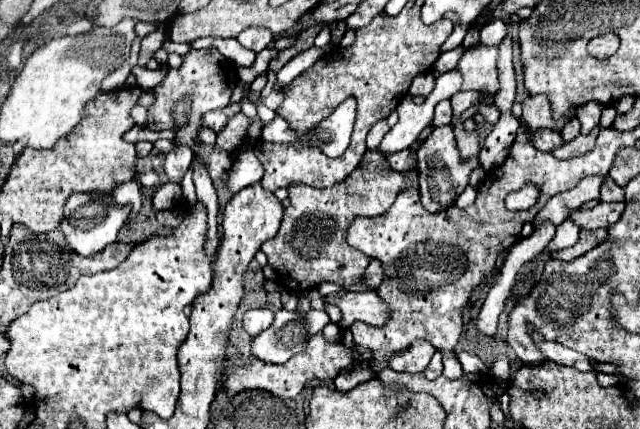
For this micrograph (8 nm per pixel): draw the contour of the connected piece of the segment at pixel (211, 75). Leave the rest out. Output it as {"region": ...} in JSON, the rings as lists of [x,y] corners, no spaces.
{"region":[[[205,48],[205,50],[189,50],[185,56],[183,56],[183,62],[179,68],[169,68],[167,70],[167,76],[163,78],[161,84],[157,84],[153,88],[153,94],[155,94],[155,102],[149,106],[147,114],[149,114],[149,120],[147,120],[147,128],[153,131],[159,132],[159,130],[167,130],[167,128],[175,128],[177,135],[177,128],[183,128],[185,124],[189,124],[189,130],[191,130],[191,136],[197,134],[197,130],[201,128],[201,116],[207,112],[207,110],[215,110],[215,108],[223,108],[229,104],[231,100],[231,92],[237,84],[237,72],[235,68],[229,68],[231,62],[227,58],[223,58],[219,54],[217,48]]]}

